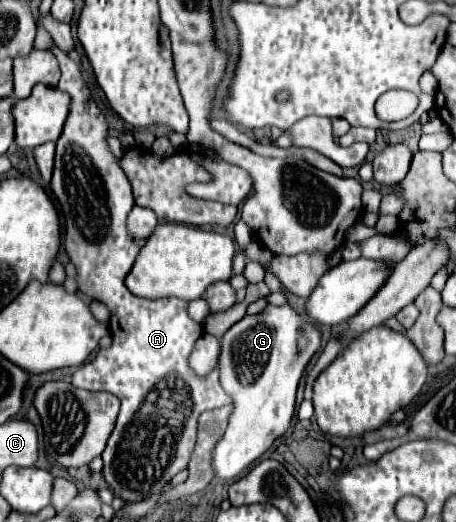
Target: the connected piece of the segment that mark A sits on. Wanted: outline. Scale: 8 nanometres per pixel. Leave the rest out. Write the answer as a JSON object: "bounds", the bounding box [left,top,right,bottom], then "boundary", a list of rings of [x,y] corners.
{"bounds":[49,46,231,502],"boundary":[[[57,46],[49,48],[61,66],[61,80],[59,90],[71,96],[69,116],[65,120],[63,132],[57,140],[57,154],[55,154],[55,170],[51,178],[51,190],[57,198],[59,212],[65,220],[65,250],[71,262],[77,268],[77,284],[79,290],[89,296],[91,300],[103,302],[109,312],[109,330],[113,336],[113,344],[105,350],[99,350],[95,360],[83,364],[73,374],[73,386],[85,390],[105,390],[115,394],[121,400],[121,414],[117,424],[107,440],[103,450],[103,476],[111,484],[113,494],[123,502],[139,502],[149,498],[151,494],[163,490],[167,482],[181,470],[187,468],[189,456],[195,448],[197,438],[197,418],[205,410],[221,408],[231,404],[231,398],[219,384],[219,370],[213,370],[209,376],[199,378],[187,364],[187,358],[193,350],[197,338],[203,336],[203,326],[187,316],[187,302],[179,298],[161,298],[161,300],[147,300],[131,294],[125,286],[125,276],[129,274],[137,254],[139,244],[127,232],[127,214],[133,208],[133,194],[131,184],[119,166],[119,160],[107,146],[109,124],[105,112],[97,106],[91,88],[85,84],[81,76],[81,66],[75,64],[63,50]]]}

